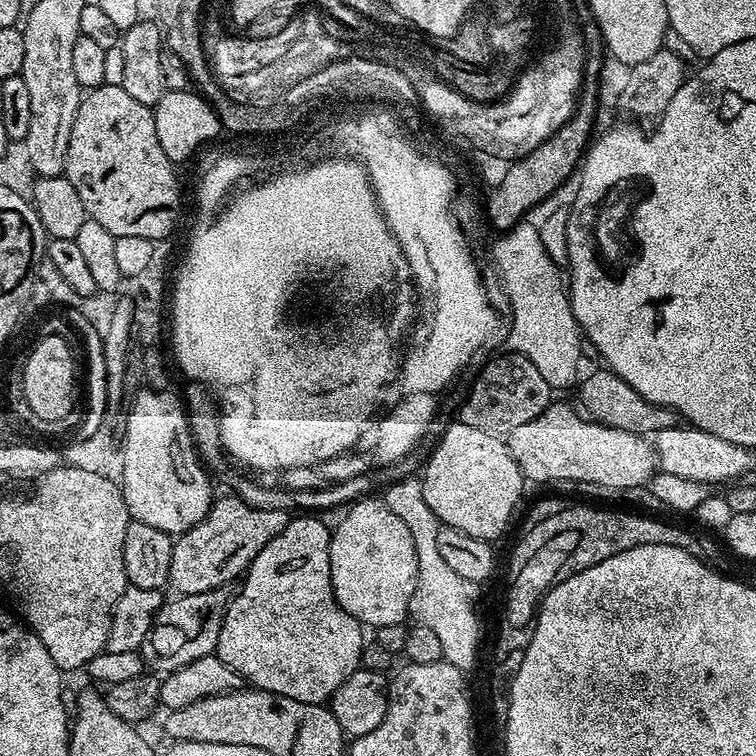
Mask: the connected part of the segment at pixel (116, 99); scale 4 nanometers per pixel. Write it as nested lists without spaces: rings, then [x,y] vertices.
[[[103,83],[83,97],[74,118],[63,175],[73,184],[82,200],[82,206],[94,222],[106,226],[106,230],[110,230],[114,237],[150,240],[150,210],[156,208],[158,192],[156,176],[168,174],[173,167],[174,162],[166,158],[166,150],[162,150],[162,142],[158,142],[158,130],[154,130],[154,111],[149,105],[130,98],[130,94],[126,94],[126,90],[118,84]]]

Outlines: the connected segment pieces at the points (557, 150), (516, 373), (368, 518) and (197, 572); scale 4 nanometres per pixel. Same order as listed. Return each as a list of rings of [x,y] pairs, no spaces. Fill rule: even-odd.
[[[592,34],[586,40],[586,59],[584,61],[584,85],[580,88],[580,94],[576,102],[576,109],[572,116],[557,130],[542,146],[538,146],[530,154],[519,157],[510,166],[504,175],[496,180],[501,189],[497,192],[496,200],[487,203],[486,214],[496,220],[492,226],[496,230],[507,230],[513,225],[512,220],[519,218],[528,204],[541,201],[554,194],[567,180],[571,179],[579,166],[580,160],[585,159],[593,139],[592,127],[596,124],[596,75],[603,66],[605,57],[602,55],[602,40],[599,35]]]
[[[508,357],[497,360],[488,368],[472,397],[459,405],[458,420],[466,426],[474,426],[474,430],[507,434],[538,418],[538,414],[542,414],[542,410],[546,410],[553,400],[554,389],[548,385],[546,378],[542,378],[542,374],[536,373],[527,360]]]
[[[361,497],[353,501],[342,520],[331,531],[330,550],[331,586],[335,600],[362,626],[377,629],[403,623],[409,615],[414,590],[417,589],[417,544],[406,527],[406,522],[394,514],[381,497]]]
[[[225,494],[221,500],[220,497],[213,499],[212,508],[206,514],[206,518],[202,518],[198,526],[175,537],[170,554],[170,574],[167,587],[173,588],[176,596],[185,596],[186,594],[202,594],[206,590],[228,586],[232,579],[235,581],[243,577],[244,573],[248,571],[249,564],[262,550],[262,546],[266,546],[266,542],[278,538],[278,534],[286,530],[289,519],[289,513],[282,510],[258,510],[254,506],[246,506],[246,502],[242,502],[231,494]]]

